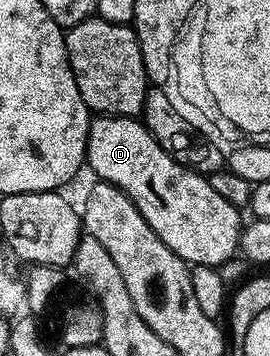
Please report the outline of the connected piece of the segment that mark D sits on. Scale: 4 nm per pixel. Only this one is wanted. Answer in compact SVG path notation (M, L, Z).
M92 117L91 127L87 133L85 162L89 170L91 166L96 179L108 182L118 190L124 190L131 197L141 216L145 216L149 228L153 228L159 239L184 262L191 266L217 268L222 262L236 257L241 246L240 207L229 204L222 196L217 196L217 192L213 192L210 181L204 175L196 174L167 155L142 121L134 117Z

